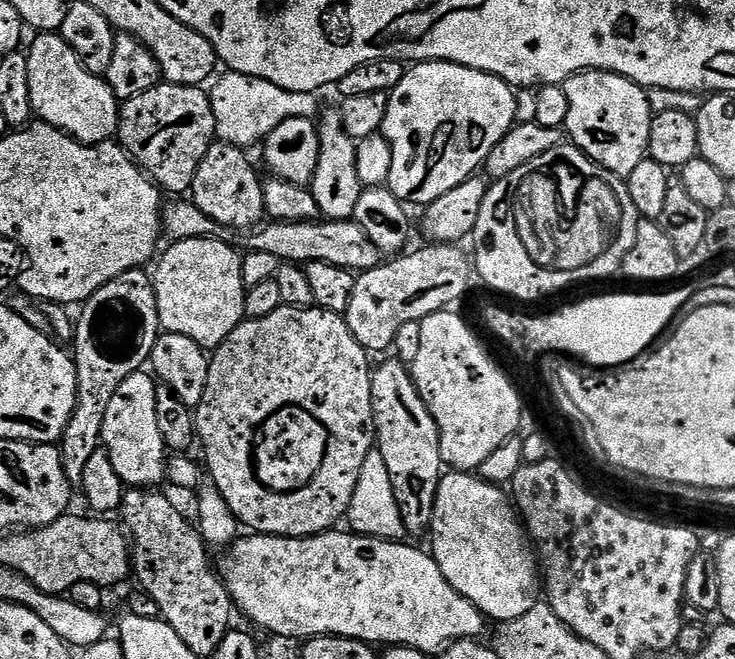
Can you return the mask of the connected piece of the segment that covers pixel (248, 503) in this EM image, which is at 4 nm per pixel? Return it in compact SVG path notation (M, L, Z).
M285 308L266 314L266 318L247 318L220 343L219 348L211 353L208 361L206 394L202 402L194 409L196 417L196 434L199 447L204 447L206 472L211 483L218 486L226 506L236 515L245 529L265 536L318 536L329 531L348 515L350 498L354 498L354 486L358 486L358 474L362 474L362 462L374 451L374 414L372 413L372 373L369 352L364 349L350 332L350 326L343 315L325 308Z

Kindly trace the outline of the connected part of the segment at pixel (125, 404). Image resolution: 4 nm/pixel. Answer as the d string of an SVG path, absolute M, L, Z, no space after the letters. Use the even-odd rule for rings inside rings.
M147 371L130 374L130 378L118 386L106 410L106 422L102 422L102 446L110 454L118 478L132 490L152 490L166 480L166 449L154 411L157 387L157 381Z

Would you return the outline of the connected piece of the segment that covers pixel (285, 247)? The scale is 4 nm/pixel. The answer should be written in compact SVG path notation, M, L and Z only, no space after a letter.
M274 220L261 223L259 226L245 231L239 247L249 252L263 250L266 254L274 254L282 262L305 265L310 262L330 262L334 266L342 266L357 273L377 268L382 262L382 253L370 238L366 238L366 230L352 220L307 220L306 222L282 222Z

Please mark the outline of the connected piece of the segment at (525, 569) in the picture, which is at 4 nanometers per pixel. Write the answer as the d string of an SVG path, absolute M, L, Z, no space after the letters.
M445 471L434 498L431 536L430 551L442 574L446 574L446 582L450 582L450 586L454 586L454 590L458 590L458 594L469 600L489 621L517 620L538 603L539 596L536 595L542 592L538 556L509 493L503 487L493 484L491 480L482 480L471 472Z

